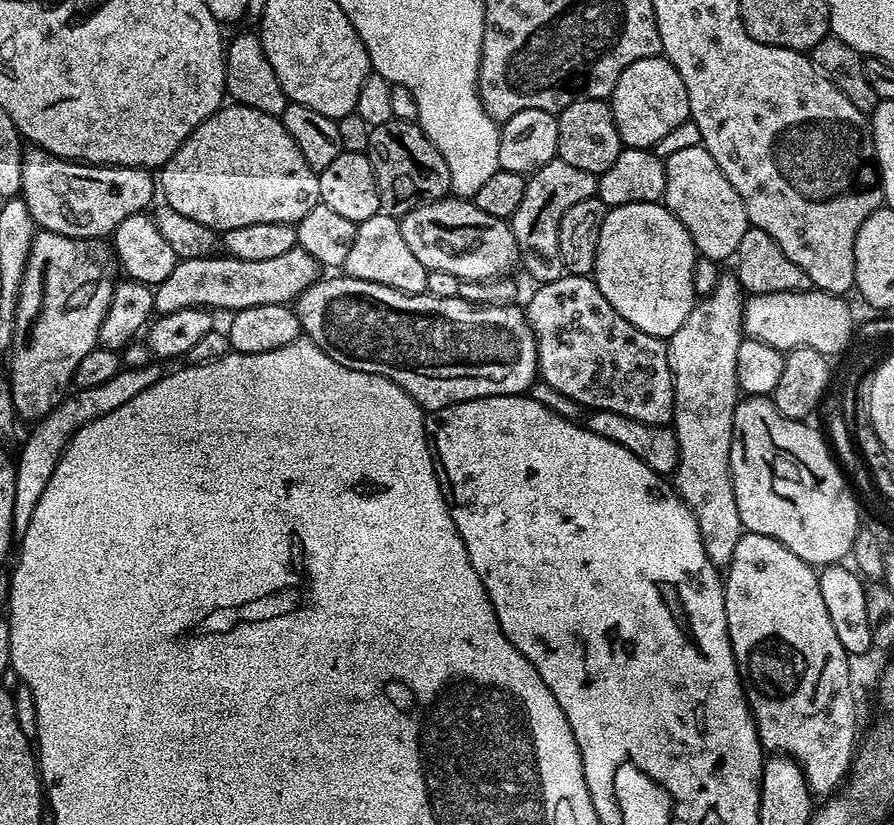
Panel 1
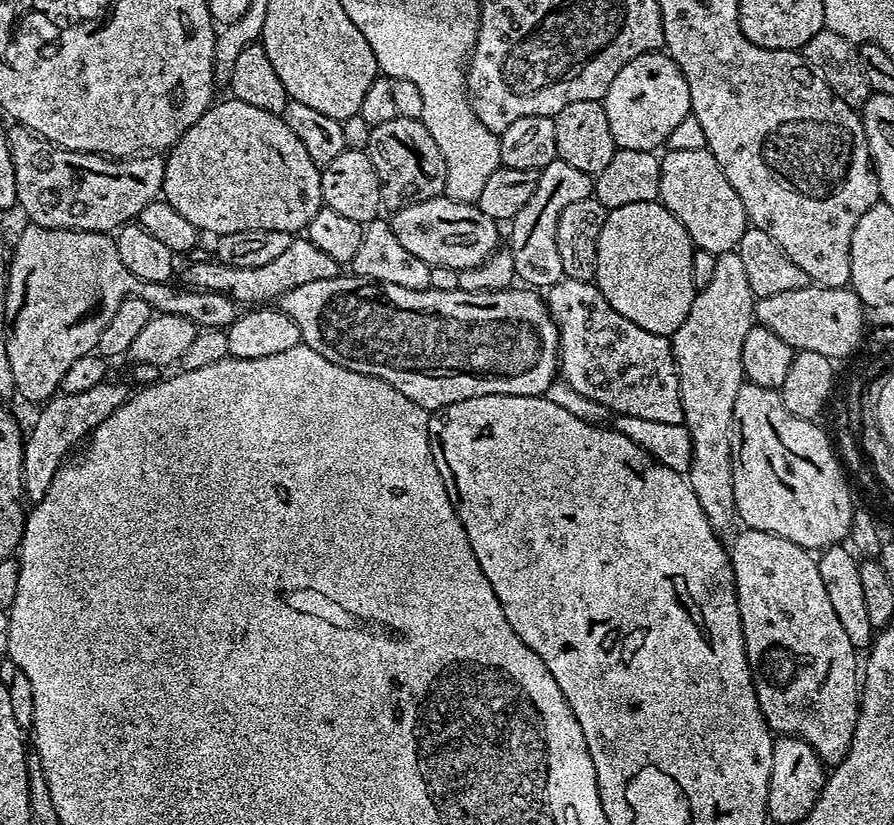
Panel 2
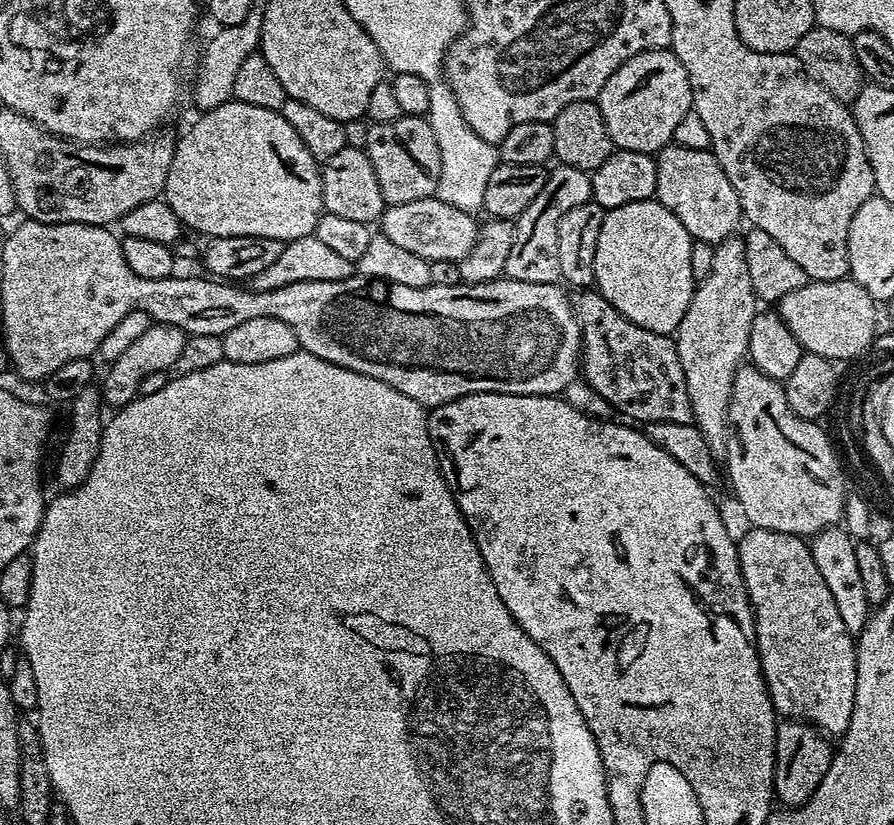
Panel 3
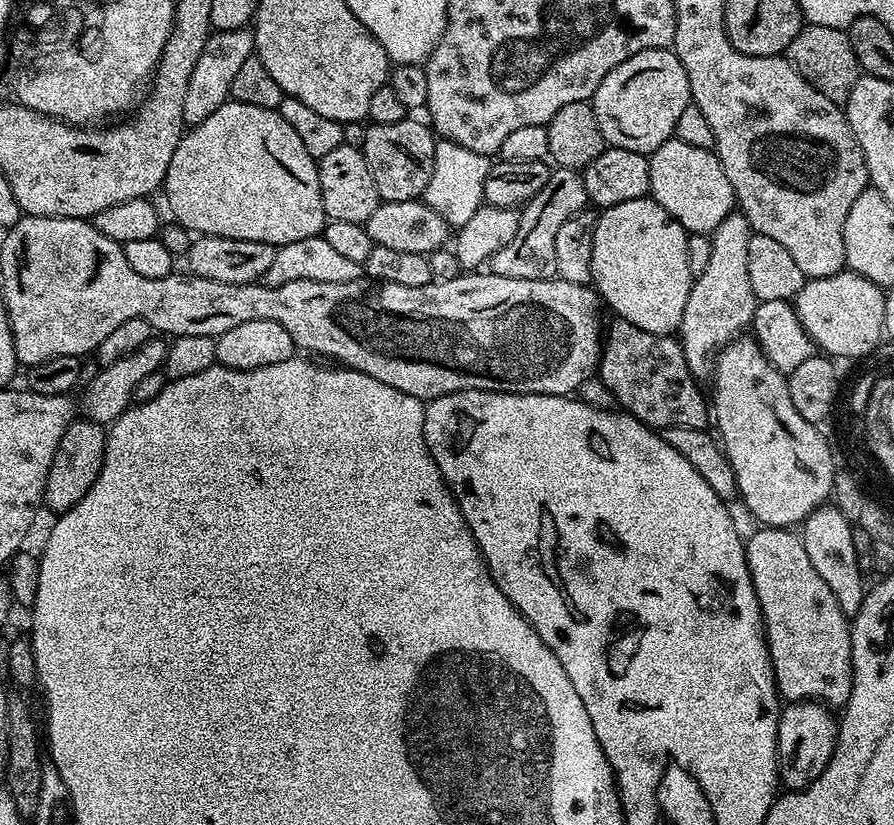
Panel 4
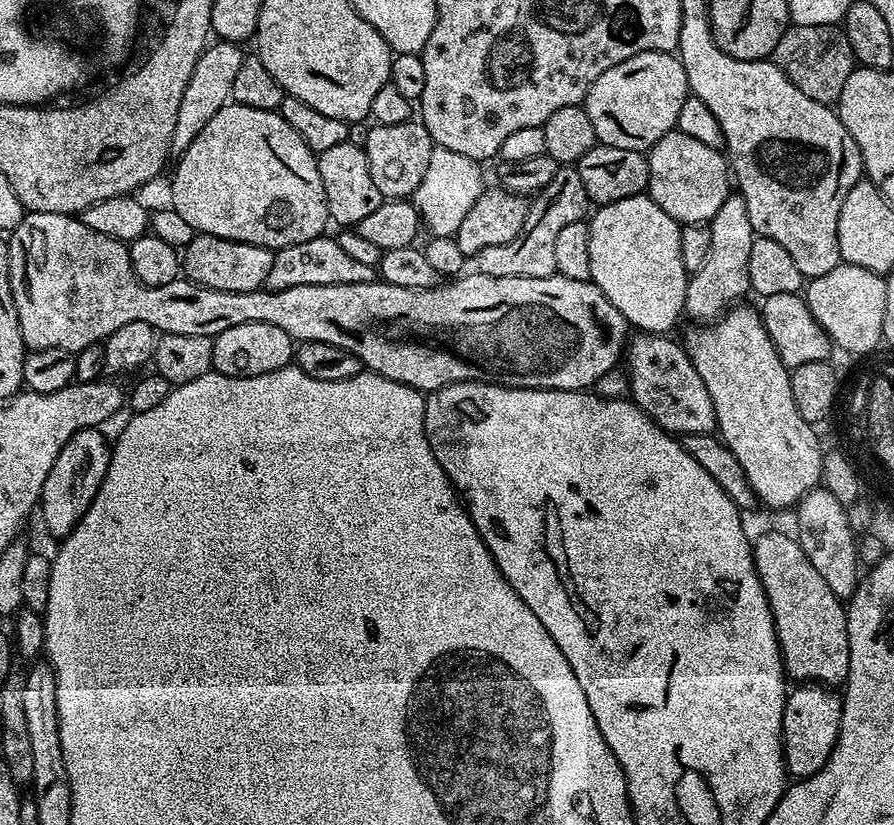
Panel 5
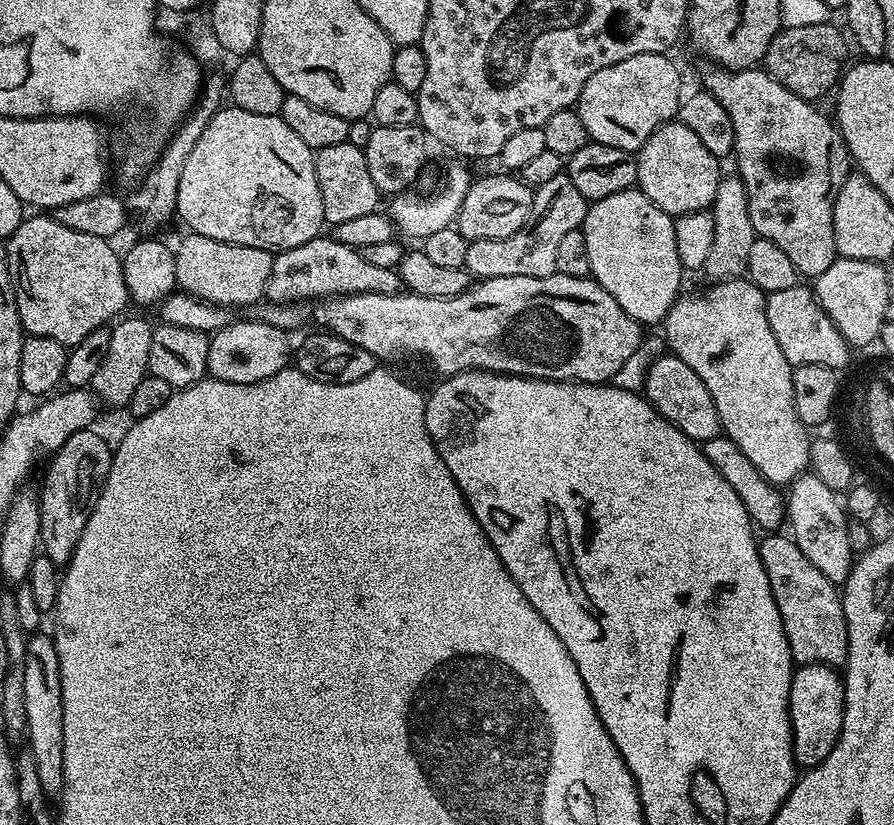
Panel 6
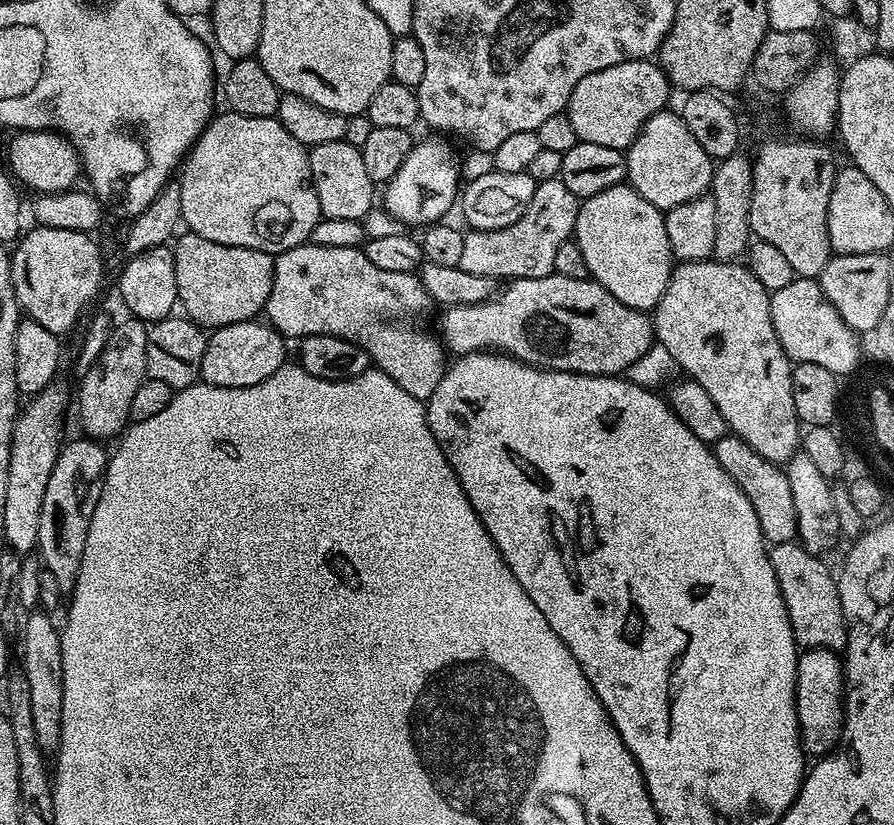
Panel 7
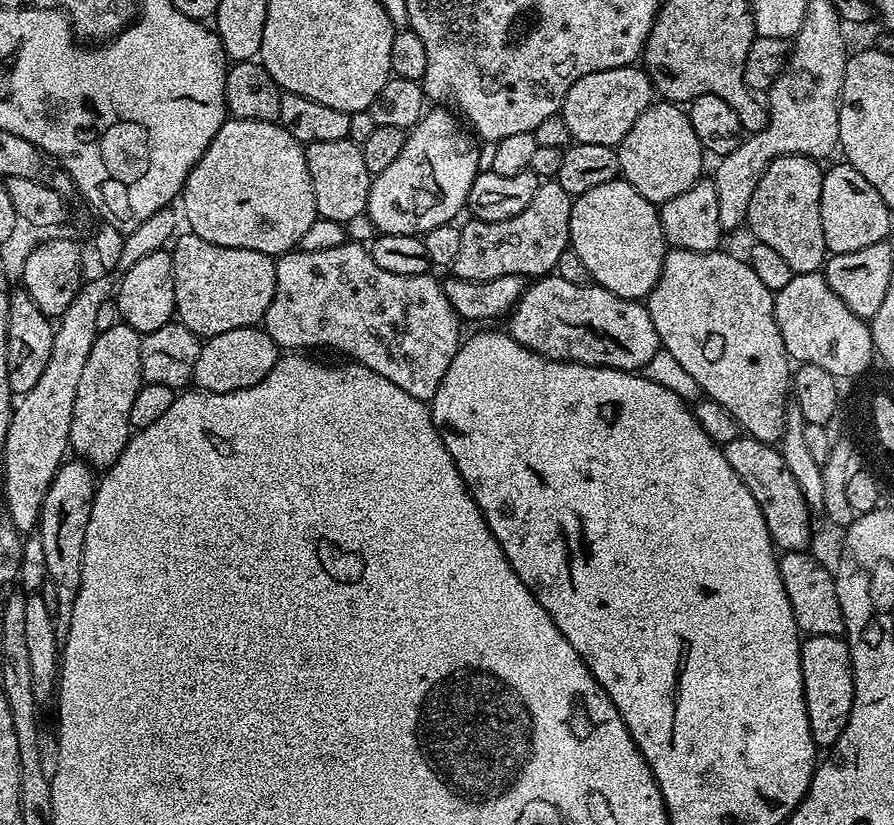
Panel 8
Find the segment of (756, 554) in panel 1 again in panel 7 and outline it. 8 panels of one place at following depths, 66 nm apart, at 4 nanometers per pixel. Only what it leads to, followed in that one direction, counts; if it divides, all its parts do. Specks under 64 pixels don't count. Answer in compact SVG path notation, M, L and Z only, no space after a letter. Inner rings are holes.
M796 540L771 545L768 557L770 566L774 566L774 578L778 578L778 590L782 590L782 602L786 602L786 614L797 645L801 649L847 649L848 627L842 614L840 586L833 569L831 572L817 553L808 552Z

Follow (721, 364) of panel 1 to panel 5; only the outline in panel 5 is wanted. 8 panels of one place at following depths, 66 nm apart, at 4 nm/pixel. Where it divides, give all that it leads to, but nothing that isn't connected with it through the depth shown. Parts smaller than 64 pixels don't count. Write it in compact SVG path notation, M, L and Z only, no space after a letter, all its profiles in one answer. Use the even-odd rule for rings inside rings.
M730 194L707 227L710 230L710 255L697 272L689 275L686 286L684 311L692 322L720 320L729 308L743 301L740 299L750 292L750 246L754 233L744 199L739 194Z

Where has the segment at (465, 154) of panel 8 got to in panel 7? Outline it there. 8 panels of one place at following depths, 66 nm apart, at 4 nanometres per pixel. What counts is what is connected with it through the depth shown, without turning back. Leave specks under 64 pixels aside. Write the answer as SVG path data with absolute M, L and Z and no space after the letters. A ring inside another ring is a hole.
M436 138L440 140L424 140L413 143L410 154L406 158L406 162L402 162L402 166L398 170L398 174L394 174L394 178L389 180L382 188L382 200L384 196L384 209L387 215L392 216L401 225L404 224L420 224L419 226L427 226L445 219L444 216L458 200L458 193L462 188L462 179L460 180L460 172L456 169L456 156L452 153L452 148L447 144L447 139Z

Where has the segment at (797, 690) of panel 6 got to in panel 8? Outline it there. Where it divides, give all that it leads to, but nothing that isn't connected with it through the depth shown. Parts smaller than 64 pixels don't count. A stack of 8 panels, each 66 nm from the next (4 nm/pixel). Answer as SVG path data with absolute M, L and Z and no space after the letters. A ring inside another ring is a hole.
M810 636L800 645L802 682L806 718L810 724L812 740L821 749L831 749L842 734L850 718L850 706L854 698L852 659L847 639L840 636Z

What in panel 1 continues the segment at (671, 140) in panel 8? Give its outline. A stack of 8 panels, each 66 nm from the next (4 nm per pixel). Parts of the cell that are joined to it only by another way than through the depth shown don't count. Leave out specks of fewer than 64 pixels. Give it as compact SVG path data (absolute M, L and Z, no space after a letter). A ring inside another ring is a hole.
M703 144L687 147L686 150L670 154L668 159L664 160L664 169L666 170L666 190L663 203L678 218L678 222L686 226L697 253L717 262L731 261L738 250L738 242L742 242L742 234L746 234L750 225L746 206L742 198L738 198L738 190L730 186L726 174L722 174L718 162L714 162L714 154L710 154L710 150L706 150Z

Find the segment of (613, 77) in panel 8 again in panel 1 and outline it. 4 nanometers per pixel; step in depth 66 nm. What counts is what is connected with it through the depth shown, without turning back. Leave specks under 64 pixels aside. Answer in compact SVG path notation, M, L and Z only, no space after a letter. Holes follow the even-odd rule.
M663 55L638 58L638 62L630 62L630 66L622 70L618 86L614 86L610 103L620 143L624 148L652 150L670 130L690 118L690 98L686 94L686 82L682 82L682 74L678 74L676 67L665 60Z

